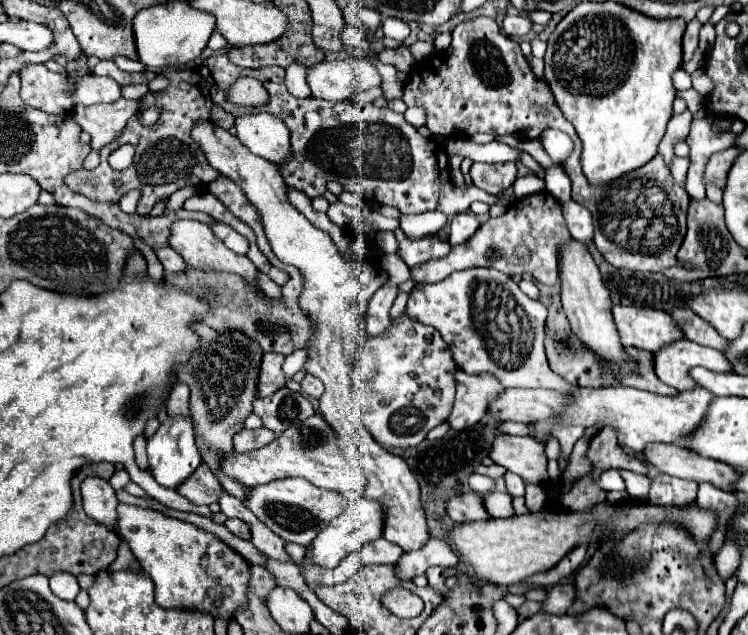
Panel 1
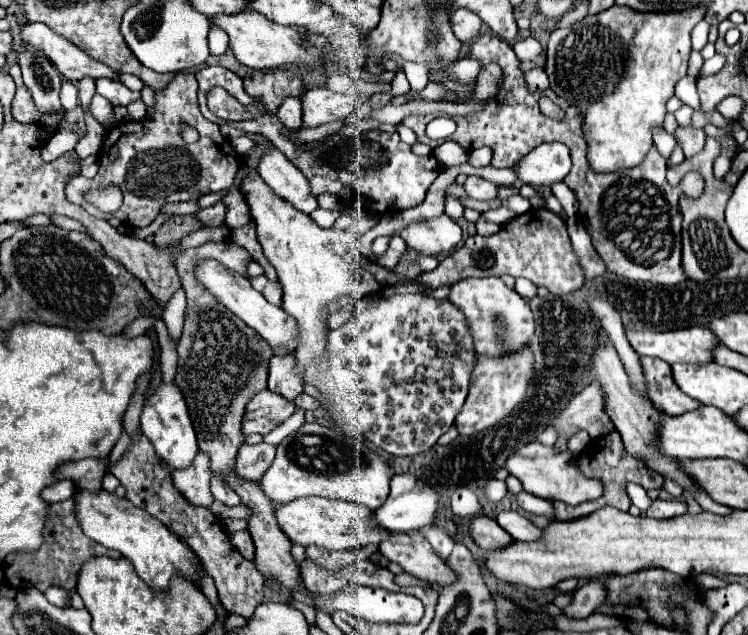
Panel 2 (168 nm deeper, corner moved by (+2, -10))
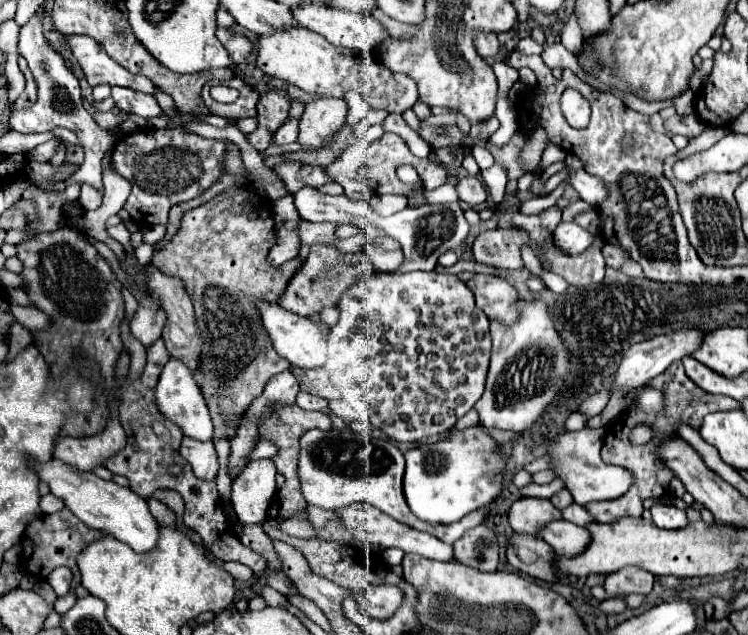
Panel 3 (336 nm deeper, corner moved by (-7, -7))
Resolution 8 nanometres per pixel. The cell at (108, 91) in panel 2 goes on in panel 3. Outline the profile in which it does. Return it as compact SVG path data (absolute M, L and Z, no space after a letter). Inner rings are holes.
M111 87L111 97L121 111L135 113L135 115L145 117L145 119L147 117L157 117L161 113L161 107L157 105L157 101L147 93L135 93L133 89Z

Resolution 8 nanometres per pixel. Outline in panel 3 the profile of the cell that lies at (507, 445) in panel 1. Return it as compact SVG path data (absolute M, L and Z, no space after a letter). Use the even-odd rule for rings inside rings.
M581 429L581 431L567 431L555 437L547 449L549 469L557 473L557 477L565 483L571 491L575 503L587 505L591 501L607 501L617 499L631 487L631 473L617 465L607 465L601 459L601 445L603 445L605 429Z

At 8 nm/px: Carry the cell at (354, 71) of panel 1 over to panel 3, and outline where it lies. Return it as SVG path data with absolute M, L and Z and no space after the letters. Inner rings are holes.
M317 97L309 101L301 115L297 143L305 147L321 147L323 141L337 133L337 129L345 123L347 111L347 103L337 97Z

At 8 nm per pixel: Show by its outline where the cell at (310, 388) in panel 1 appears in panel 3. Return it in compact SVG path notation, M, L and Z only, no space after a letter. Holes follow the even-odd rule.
M309 393L297 395L297 405L305 411L325 411L327 403L329 403L327 399L321 399L321 397L315 397L315 395L309 395Z

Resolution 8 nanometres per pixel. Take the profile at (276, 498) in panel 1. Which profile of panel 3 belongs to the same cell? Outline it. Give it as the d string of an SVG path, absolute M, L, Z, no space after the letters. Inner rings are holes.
M359 503L359 505L347 505L343 509L335 509L335 515L345 525L345 529L349 529L349 533L353 533L353 537L357 541L363 541L363 543L369 543L369 545L379 545L383 549L397 547L397 549L401 549L405 553L419 553L423 557L437 559L437 561L451 561L453 559L453 547L451 545L445 545L443 541L439 541L433 535L421 533L417 529L411 529L405 523L395 521L393 517L385 515L383 511L379 511L379 509L371 507L371 505L363 505L363 503Z

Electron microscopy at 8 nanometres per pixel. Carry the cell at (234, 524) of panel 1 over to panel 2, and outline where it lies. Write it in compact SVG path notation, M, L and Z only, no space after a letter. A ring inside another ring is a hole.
M248 530L234 532L234 534L230 536L230 540L232 540L232 544L238 548L238 552L240 552L246 560L254 560L254 542L252 542Z

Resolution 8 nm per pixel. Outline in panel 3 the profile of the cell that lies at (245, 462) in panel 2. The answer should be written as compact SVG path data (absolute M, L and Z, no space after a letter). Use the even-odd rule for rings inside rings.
M271 459L251 461L233 481L231 503L243 523L261 523L275 497L275 463Z

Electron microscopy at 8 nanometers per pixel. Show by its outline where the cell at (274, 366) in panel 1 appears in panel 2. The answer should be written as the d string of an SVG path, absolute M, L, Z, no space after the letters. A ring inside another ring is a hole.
M272 356L268 388L282 394L286 400L294 400L298 394L304 392L304 382L296 372L294 356Z

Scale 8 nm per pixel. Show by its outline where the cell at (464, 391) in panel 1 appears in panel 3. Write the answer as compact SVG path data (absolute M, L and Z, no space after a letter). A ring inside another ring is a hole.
M519 301L521 319L511 327L501 327L491 321L491 365L487 373L487 385L481 399L475 403L483 427L497 427L507 431L525 431L545 407L553 401L567 375L569 355L553 327L547 305L543 301Z

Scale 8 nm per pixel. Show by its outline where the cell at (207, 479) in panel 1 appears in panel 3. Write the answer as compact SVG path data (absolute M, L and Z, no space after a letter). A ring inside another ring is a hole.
M183 437L179 455L191 465L195 477L201 477L201 481L213 481L217 477L219 457L215 453L213 441L193 441Z

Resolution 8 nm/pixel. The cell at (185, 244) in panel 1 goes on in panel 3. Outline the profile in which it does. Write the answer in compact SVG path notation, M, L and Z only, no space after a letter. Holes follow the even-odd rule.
M257 301L257 309L261 313L263 325L265 325L265 329L271 337L271 343L273 343L275 351L281 357L285 357L293 367L315 369L315 367L321 367L327 361L327 331L317 327L307 317L299 317L299 315L283 309L279 303Z

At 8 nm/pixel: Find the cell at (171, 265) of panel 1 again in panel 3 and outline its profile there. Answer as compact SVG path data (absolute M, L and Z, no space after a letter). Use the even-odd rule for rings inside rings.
M169 357L169 363L163 367L155 387L155 399L159 413L171 423L175 423L183 431L183 435L195 441L209 441L209 437L213 437L213 423L209 417L207 403L199 391L199 385L195 383L191 371L183 363L179 363L177 357Z

